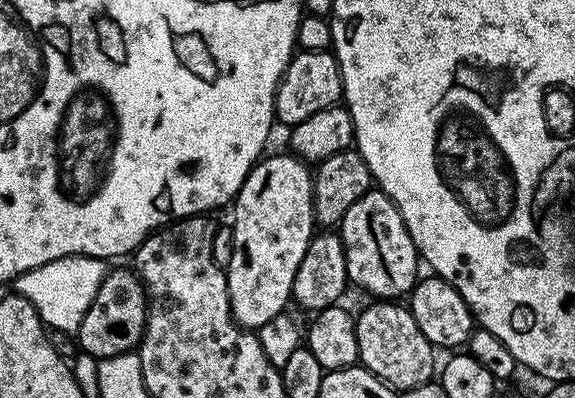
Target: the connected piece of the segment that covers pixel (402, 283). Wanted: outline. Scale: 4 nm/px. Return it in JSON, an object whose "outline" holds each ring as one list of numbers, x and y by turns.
{"outline":[[369,190,362,194,340,219,338,231,344,243,348,279,353,285,365,288,372,298,400,298,403,292,411,293,418,279,418,253,402,214,385,192]]}

